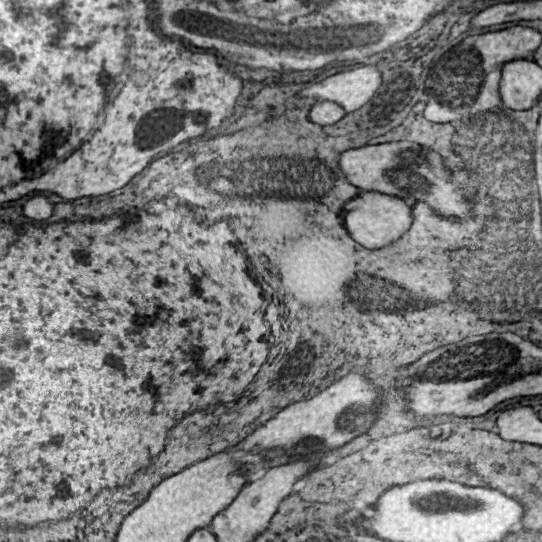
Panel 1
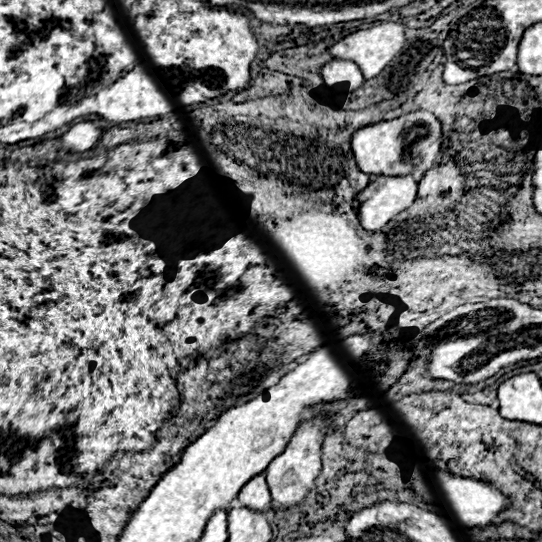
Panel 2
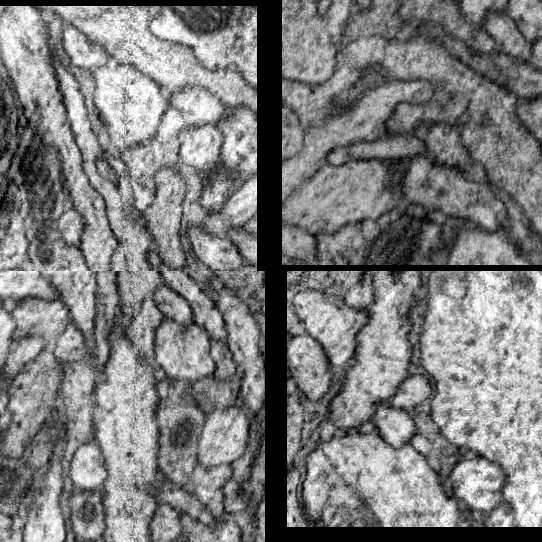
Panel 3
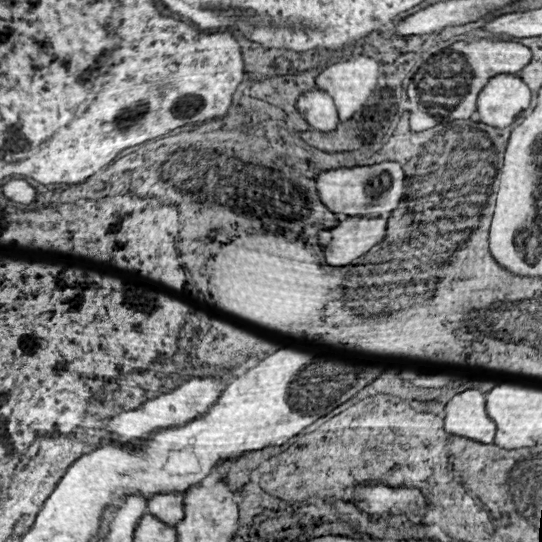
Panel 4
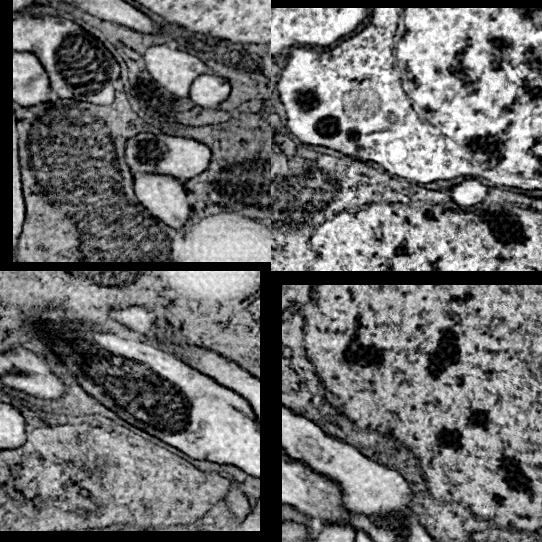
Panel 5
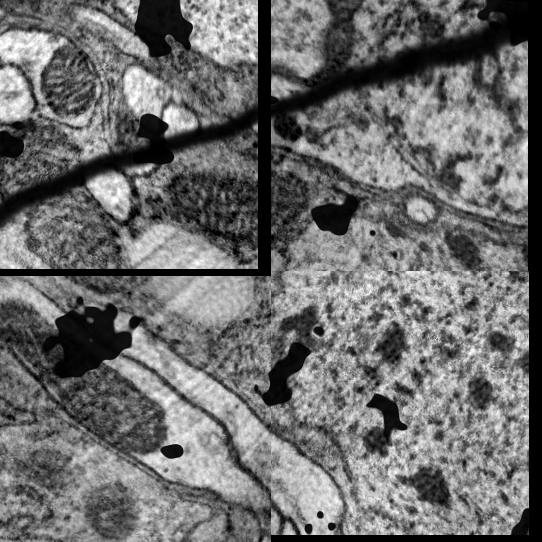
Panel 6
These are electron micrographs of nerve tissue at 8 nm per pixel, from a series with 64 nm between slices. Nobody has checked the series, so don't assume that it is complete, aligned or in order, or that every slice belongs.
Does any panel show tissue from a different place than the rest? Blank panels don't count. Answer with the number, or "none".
3

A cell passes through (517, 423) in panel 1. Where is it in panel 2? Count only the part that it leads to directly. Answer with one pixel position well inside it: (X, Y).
(522, 398)

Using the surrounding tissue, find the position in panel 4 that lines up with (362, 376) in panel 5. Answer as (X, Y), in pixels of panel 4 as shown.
(141, 319)

